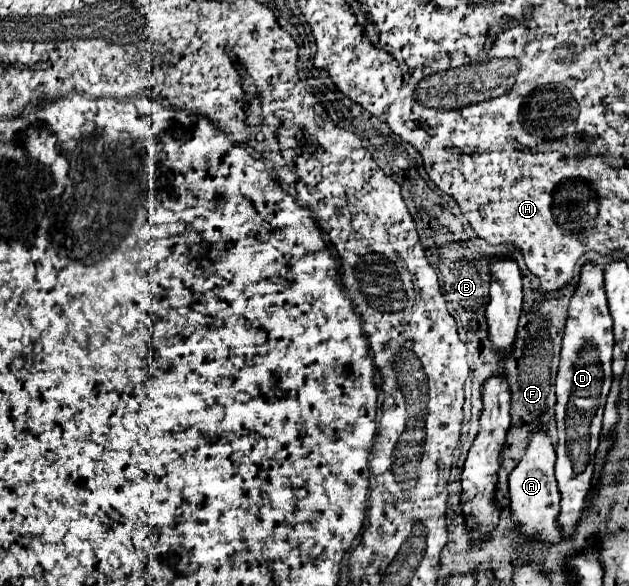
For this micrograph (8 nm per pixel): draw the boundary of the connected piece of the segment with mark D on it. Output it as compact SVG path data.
M587 261L581 267L577 289L569 301L559 371L555 379L555 389L557 389L555 415L557 415L557 431L559 431L555 477L561 491L559 525L563 535L573 535L573 527L581 517L583 503L595 473L595 451L599 447L599 437L601 437L603 409L613 383L611 325L613 321L609 315L607 297L603 289L603 267L593 261Z

